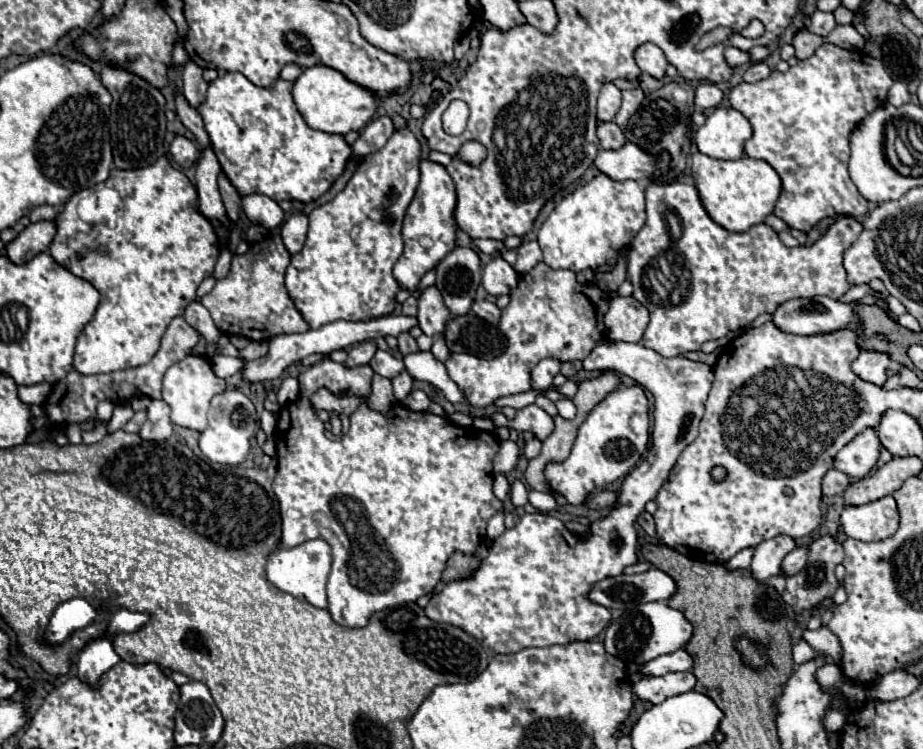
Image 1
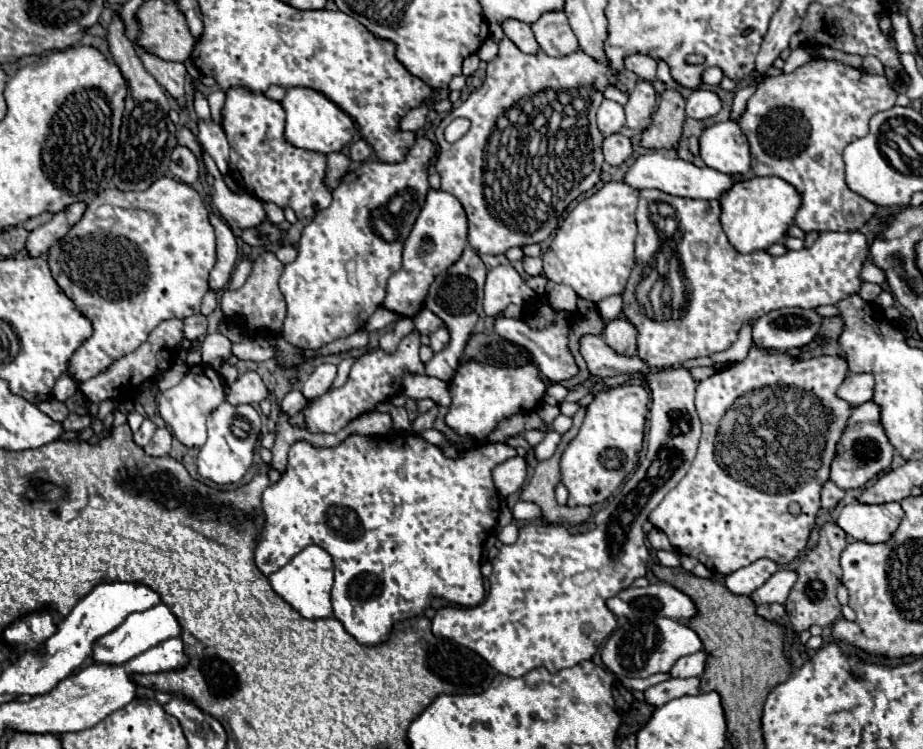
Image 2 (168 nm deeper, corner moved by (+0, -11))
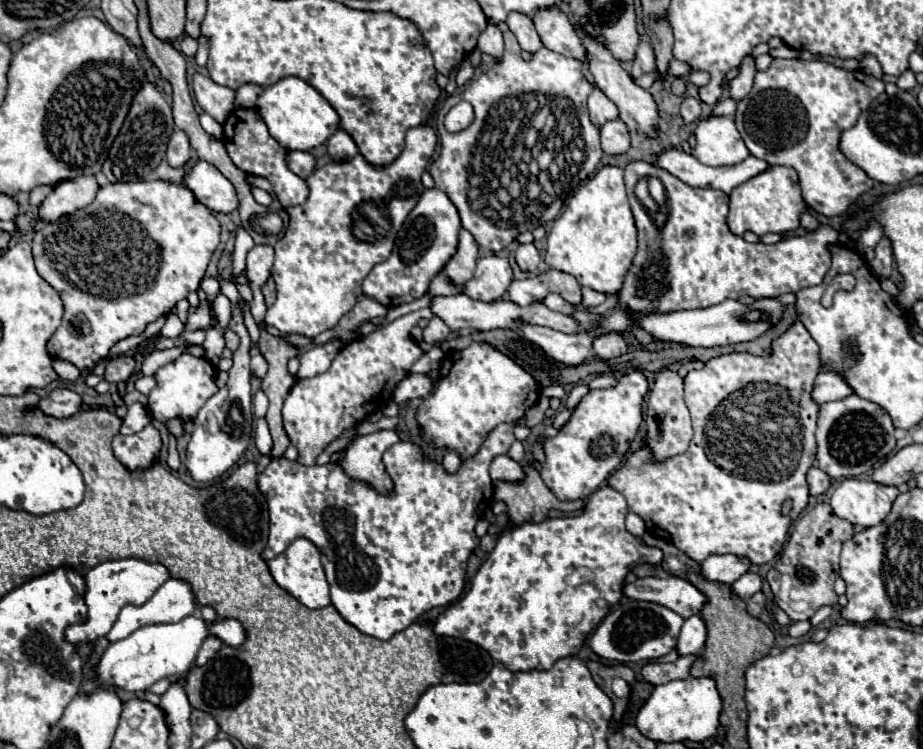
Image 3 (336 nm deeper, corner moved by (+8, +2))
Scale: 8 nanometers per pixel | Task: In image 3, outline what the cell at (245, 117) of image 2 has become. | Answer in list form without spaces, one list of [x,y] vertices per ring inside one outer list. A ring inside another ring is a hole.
[[[236,108],[236,110],[232,110],[230,116],[224,122],[222,142],[228,150],[228,156],[232,158],[232,162],[240,170],[244,170],[250,176],[262,176],[274,186],[274,192],[278,194],[278,200],[284,208],[292,208],[292,206],[298,206],[298,204],[306,202],[306,198],[310,194],[308,184],[288,168],[288,162],[286,162],[288,150],[284,146],[280,146],[270,136],[270,132],[268,132],[266,124],[262,122],[256,108]]]

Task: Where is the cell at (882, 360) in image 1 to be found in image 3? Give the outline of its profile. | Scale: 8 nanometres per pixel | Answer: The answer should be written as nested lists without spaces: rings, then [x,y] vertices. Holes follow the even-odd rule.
[[[822,370],[814,382],[814,390],[812,390],[812,398],[818,404],[824,402],[834,402],[840,398],[850,396],[854,390],[850,388],[850,384],[844,380],[842,374],[832,372],[832,370]]]

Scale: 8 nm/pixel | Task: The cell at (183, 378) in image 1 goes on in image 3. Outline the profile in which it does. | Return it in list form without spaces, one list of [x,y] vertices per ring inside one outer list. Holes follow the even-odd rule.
[[[182,354],[174,362],[162,366],[154,376],[156,388],[148,394],[148,408],[152,416],[162,424],[172,418],[178,418],[184,424],[188,424],[188,420],[194,420],[198,410],[204,406],[206,398],[218,392],[214,372],[216,372],[214,366],[206,358],[196,358],[190,354]]]

